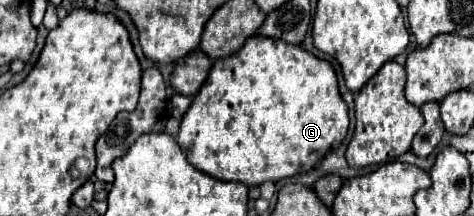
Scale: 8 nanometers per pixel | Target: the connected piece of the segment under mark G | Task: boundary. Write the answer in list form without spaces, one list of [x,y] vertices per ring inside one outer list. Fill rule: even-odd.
[[[251,36],[251,40],[245,42],[245,46],[237,52],[231,54],[227,58],[219,58],[213,62],[213,68],[205,80],[205,84],[201,86],[201,90],[197,92],[197,96],[193,98],[189,110],[185,112],[183,120],[181,120],[181,128],[177,134],[177,142],[181,146],[181,150],[185,152],[187,160],[197,168],[203,170],[205,174],[217,178],[217,180],[227,180],[227,182],[241,182],[247,186],[261,186],[263,182],[271,180],[283,180],[283,178],[291,178],[297,174],[305,174],[309,172],[317,160],[321,160],[329,148],[337,142],[343,142],[347,136],[347,128],[349,128],[349,118],[347,118],[347,106],[339,94],[339,86],[337,86],[337,76],[333,66],[327,60],[315,58],[313,54],[309,54],[307,50],[303,50],[301,46],[291,46],[283,40],[275,40],[275,38],[261,38],[261,36]]]

